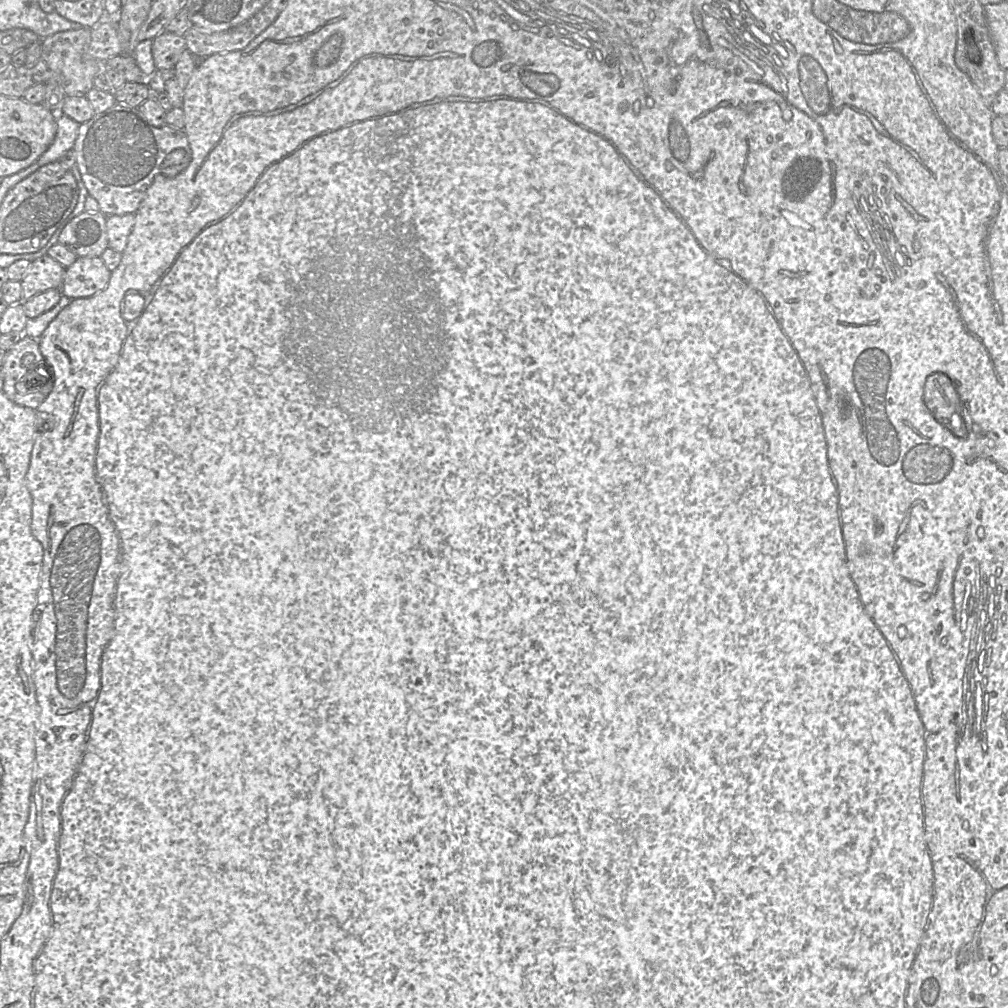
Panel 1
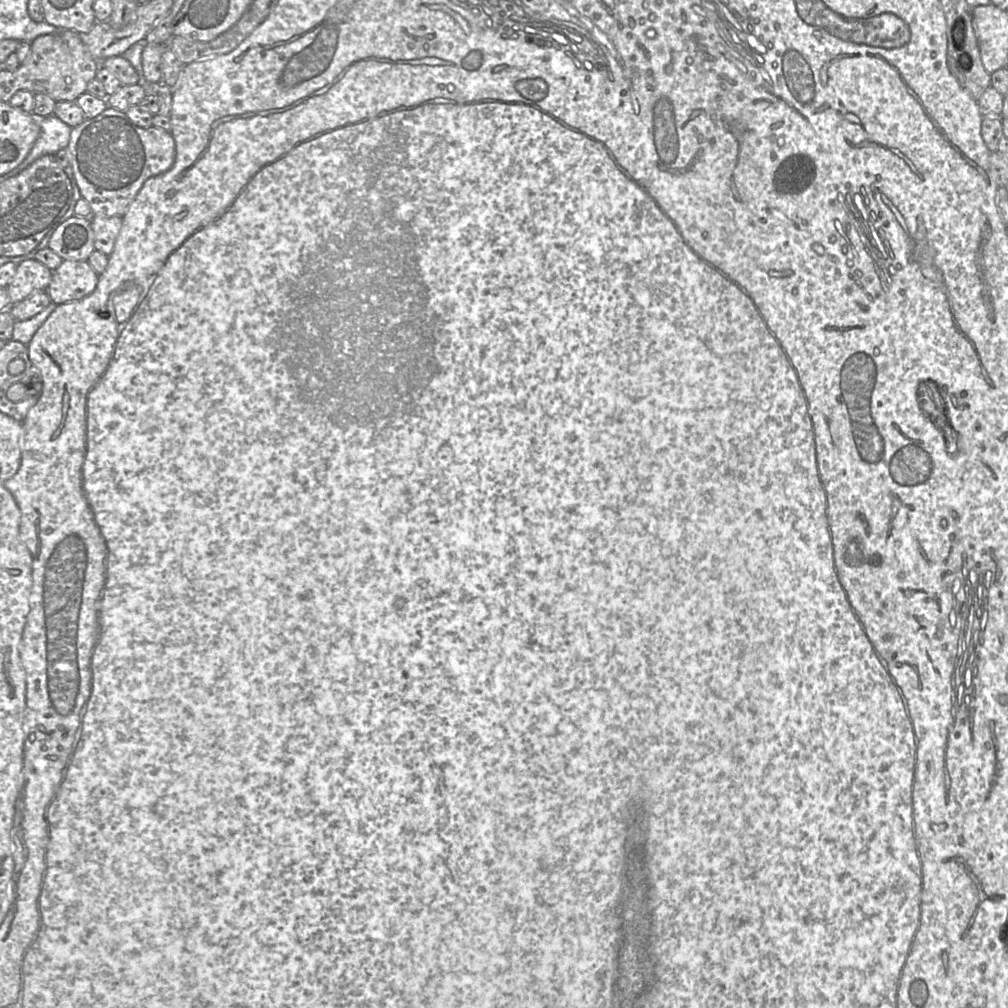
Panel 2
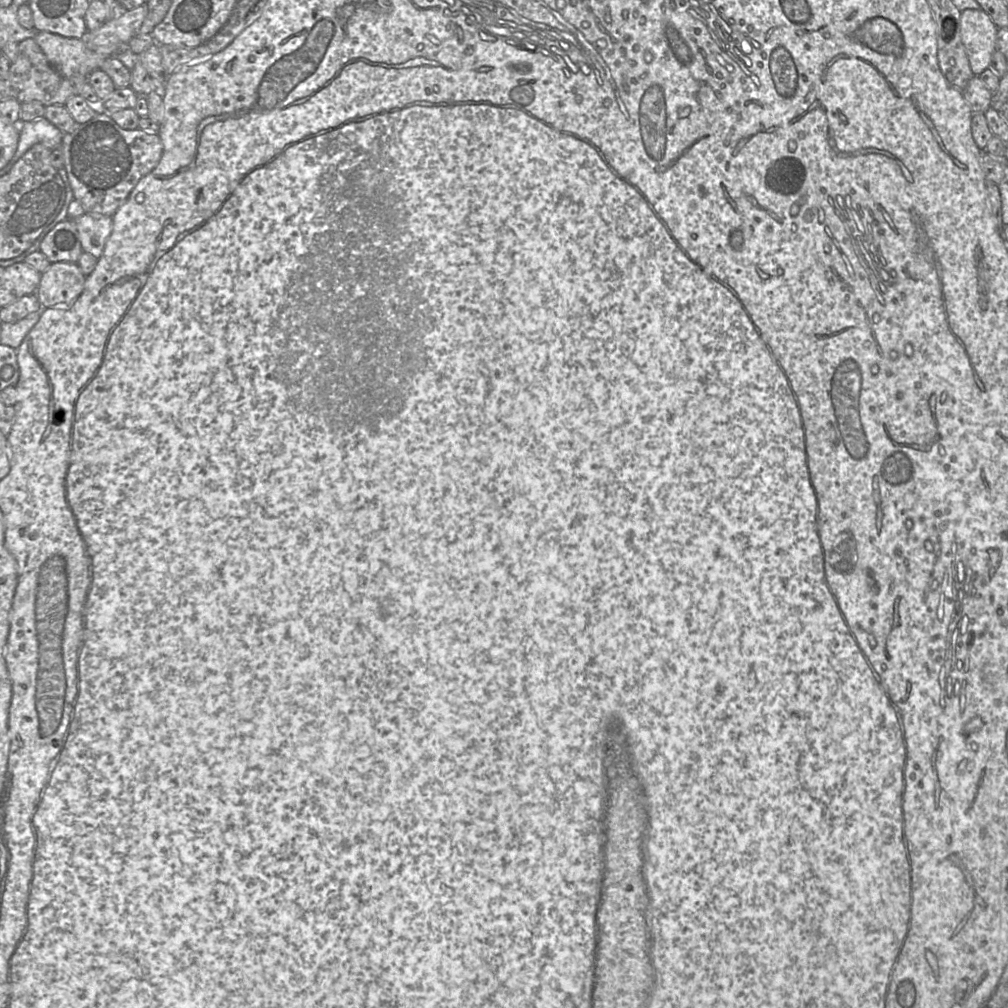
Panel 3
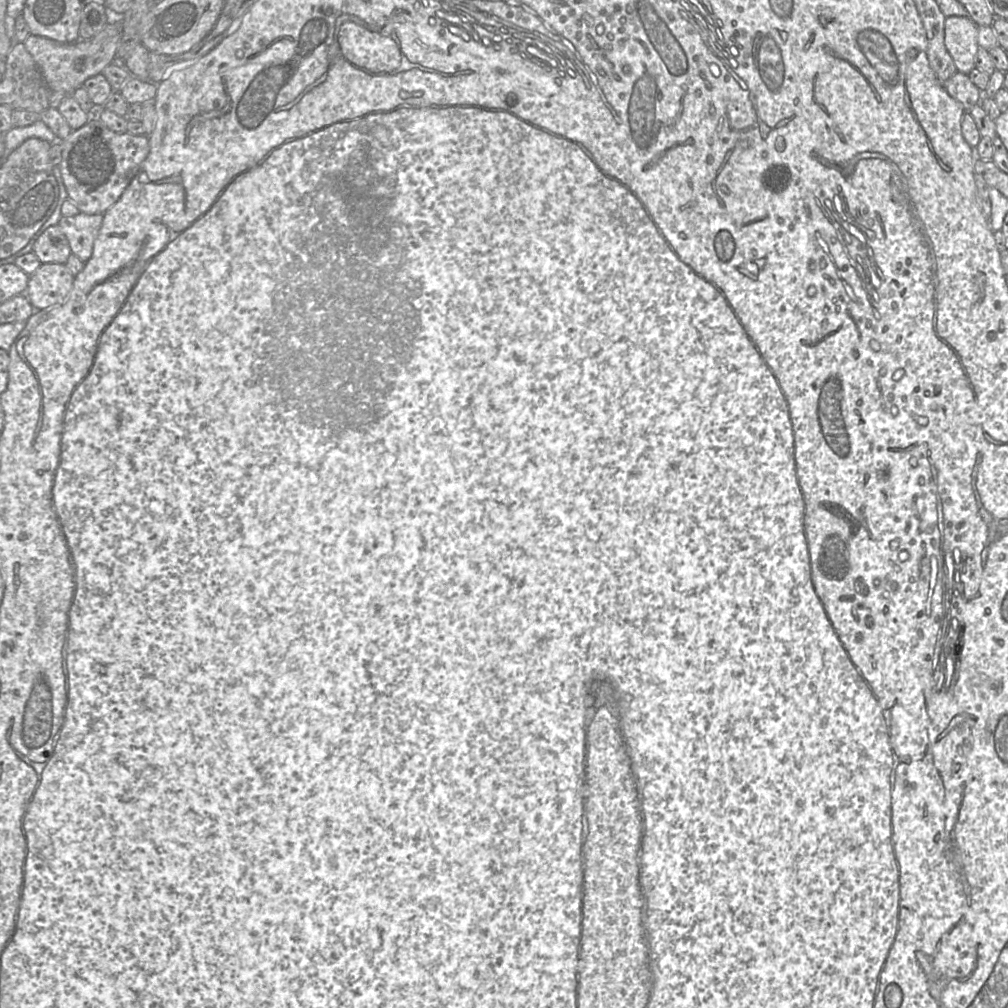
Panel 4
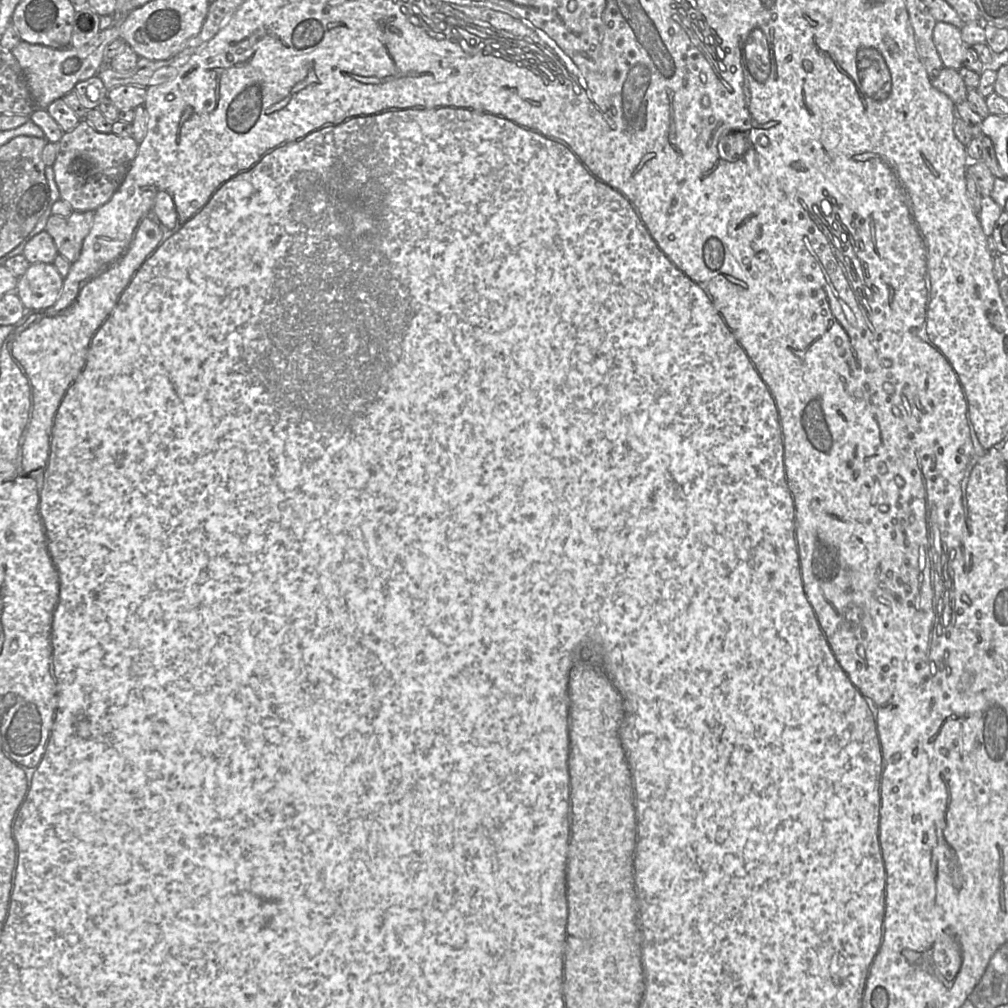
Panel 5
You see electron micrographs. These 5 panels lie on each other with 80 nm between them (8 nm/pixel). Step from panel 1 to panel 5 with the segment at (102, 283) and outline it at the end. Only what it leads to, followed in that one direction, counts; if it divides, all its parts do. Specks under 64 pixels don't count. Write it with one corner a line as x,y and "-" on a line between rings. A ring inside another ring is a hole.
35,263
18,278
15,293
27,311
43,311
57,302
63,282
52,263

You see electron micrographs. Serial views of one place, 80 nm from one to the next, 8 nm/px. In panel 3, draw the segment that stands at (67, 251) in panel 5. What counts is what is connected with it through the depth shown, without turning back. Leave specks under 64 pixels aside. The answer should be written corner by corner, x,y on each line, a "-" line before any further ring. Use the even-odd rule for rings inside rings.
85,213
72,220
77,227
83,252
100,258
112,232
113,216

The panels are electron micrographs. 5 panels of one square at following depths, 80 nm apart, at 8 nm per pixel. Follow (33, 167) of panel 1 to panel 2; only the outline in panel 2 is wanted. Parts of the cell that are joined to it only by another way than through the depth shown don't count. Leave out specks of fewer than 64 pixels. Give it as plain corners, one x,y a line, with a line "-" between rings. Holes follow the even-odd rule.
54,115
39,119
40,134
24,161
7,177
17,175
32,162
44,155
55,155
61,149
67,148
72,127

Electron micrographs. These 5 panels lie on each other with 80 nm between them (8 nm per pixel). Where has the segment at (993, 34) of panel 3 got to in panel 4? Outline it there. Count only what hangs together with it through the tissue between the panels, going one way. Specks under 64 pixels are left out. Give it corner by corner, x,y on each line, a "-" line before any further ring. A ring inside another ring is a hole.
967,17
946,19
945,47
960,73
968,75
975,69
979,49
978,30
979,26

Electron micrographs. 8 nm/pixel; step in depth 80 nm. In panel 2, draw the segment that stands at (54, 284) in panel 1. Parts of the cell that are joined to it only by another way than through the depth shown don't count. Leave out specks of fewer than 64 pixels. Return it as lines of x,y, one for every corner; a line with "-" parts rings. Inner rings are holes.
35,259
19,263
15,275
6,286
11,305
34,292
45,291
51,282
52,273
52,270

